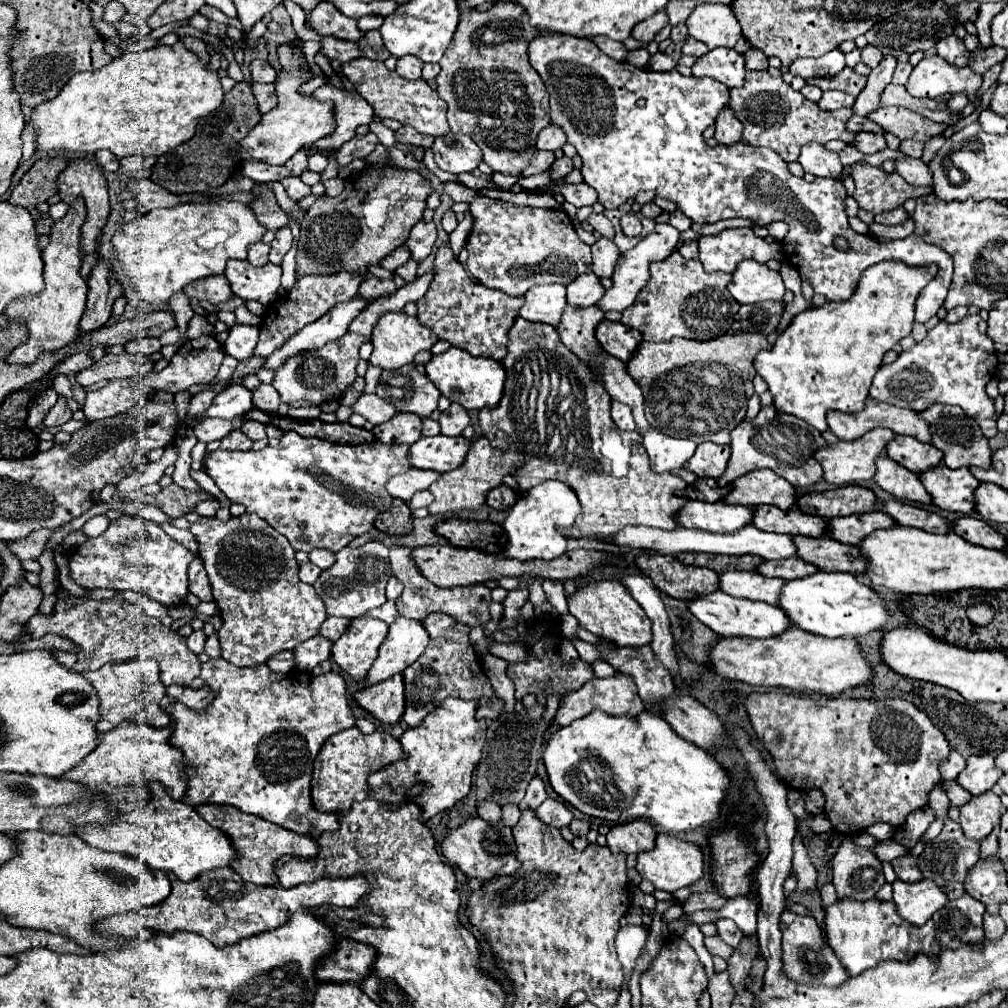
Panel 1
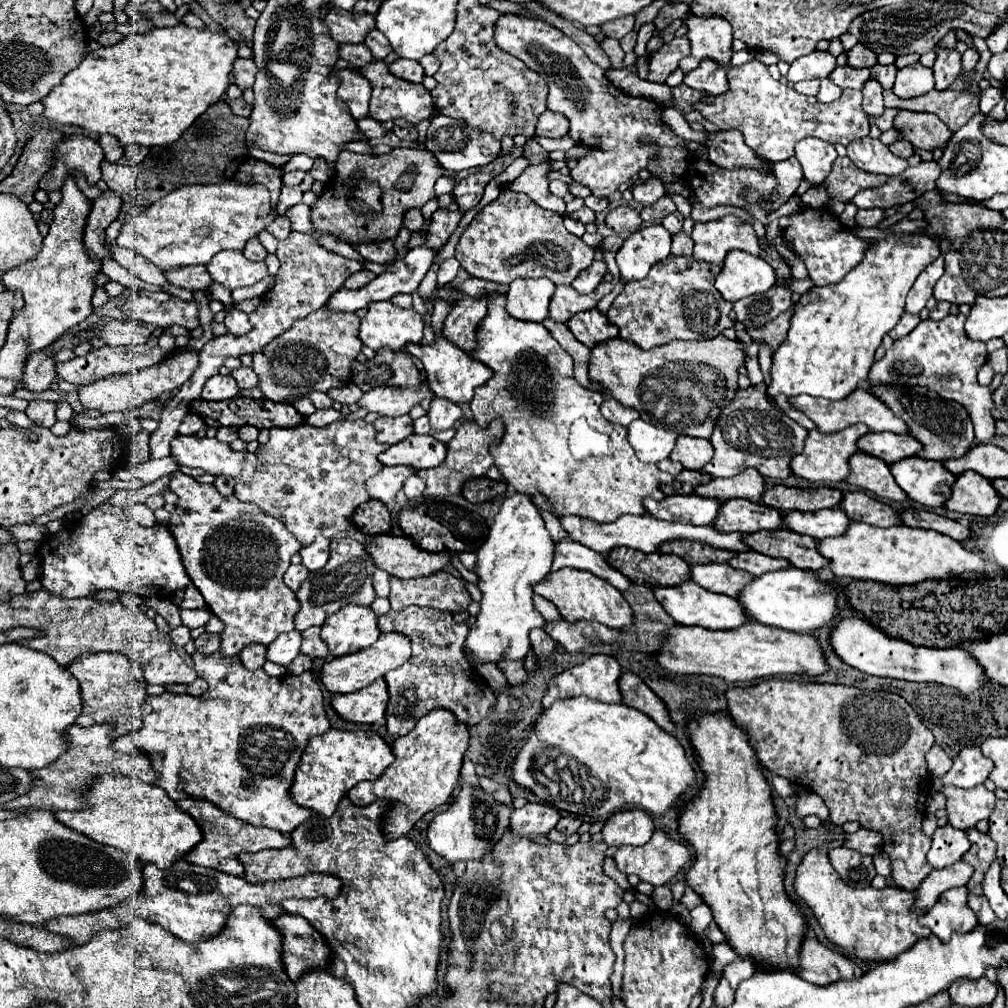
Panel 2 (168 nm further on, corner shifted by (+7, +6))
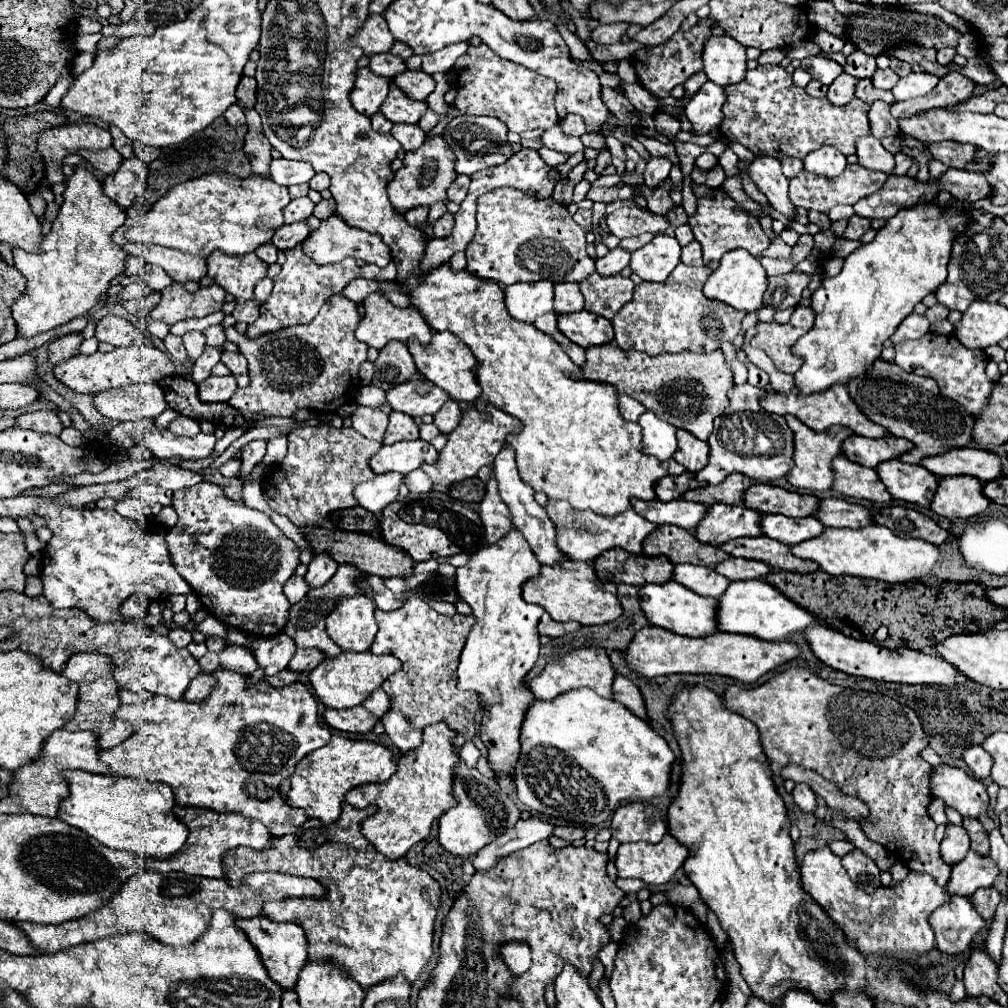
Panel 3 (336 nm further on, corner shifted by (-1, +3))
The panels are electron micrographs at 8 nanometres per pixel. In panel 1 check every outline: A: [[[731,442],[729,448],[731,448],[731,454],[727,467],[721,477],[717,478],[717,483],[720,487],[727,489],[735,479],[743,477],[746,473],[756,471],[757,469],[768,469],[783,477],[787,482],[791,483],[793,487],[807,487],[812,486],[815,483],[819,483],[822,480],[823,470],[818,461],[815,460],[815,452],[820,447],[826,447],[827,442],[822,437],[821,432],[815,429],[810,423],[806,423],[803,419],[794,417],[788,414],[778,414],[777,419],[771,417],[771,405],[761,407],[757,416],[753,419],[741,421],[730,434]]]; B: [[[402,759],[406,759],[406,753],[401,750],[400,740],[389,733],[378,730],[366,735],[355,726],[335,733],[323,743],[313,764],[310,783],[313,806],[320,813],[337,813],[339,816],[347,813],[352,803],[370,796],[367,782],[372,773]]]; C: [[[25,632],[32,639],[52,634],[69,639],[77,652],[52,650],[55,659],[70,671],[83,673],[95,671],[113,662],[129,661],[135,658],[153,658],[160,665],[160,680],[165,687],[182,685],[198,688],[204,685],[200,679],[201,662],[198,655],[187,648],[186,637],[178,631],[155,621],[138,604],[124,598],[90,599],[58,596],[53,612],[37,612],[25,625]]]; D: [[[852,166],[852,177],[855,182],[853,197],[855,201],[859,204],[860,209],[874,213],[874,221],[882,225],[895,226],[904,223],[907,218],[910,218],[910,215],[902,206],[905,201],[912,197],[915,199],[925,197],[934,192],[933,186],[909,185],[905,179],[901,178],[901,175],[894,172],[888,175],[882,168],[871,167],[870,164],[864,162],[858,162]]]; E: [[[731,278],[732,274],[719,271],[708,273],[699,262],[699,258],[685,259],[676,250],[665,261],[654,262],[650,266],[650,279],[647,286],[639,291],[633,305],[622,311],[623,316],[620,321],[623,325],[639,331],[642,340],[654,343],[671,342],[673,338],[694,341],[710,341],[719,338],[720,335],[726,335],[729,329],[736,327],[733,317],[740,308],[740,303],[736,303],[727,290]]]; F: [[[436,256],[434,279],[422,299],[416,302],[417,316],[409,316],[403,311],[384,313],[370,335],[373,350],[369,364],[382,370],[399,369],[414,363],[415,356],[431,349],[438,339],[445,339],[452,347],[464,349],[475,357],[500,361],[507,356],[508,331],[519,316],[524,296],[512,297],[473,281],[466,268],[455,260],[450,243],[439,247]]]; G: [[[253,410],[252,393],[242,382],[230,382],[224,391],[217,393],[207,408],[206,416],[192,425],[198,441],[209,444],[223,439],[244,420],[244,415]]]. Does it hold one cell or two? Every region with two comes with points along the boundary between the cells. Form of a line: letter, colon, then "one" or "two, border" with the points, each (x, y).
A: one
B: one
C: one
D: two, border (901, 206), (899, 205), (874, 215)
E: one
F: two, border (416, 316), (426, 326), (438, 338)
G: two, border (206, 416), (228, 418), (236, 423)

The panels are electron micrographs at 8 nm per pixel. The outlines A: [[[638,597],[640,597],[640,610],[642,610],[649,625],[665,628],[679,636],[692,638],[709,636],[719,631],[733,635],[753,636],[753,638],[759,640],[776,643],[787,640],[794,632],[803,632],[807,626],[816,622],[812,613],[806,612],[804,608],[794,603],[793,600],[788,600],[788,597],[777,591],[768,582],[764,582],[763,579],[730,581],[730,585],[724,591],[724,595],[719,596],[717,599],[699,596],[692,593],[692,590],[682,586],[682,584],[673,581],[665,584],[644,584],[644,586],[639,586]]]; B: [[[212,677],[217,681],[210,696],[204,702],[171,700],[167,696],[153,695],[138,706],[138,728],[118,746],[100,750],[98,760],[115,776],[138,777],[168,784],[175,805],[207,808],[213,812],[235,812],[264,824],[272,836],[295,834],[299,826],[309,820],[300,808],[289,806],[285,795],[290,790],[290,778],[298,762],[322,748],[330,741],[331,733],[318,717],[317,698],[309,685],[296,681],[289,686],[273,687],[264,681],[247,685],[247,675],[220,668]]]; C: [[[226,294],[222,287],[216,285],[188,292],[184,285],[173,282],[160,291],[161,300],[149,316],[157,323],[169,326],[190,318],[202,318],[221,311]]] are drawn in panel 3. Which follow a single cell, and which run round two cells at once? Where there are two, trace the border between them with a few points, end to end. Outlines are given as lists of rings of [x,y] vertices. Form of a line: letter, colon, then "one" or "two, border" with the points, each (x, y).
A: two, border (716, 599), (715, 627), (717, 630)
B: one
C: one

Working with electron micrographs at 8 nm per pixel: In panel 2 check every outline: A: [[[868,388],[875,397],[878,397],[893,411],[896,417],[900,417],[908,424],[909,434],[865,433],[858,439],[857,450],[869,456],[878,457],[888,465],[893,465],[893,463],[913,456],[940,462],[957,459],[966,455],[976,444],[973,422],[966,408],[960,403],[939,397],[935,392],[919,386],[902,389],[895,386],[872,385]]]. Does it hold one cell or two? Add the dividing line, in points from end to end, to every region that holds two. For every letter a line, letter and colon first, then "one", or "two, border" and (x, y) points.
A: two, border (908, 434), (911, 434), (922, 446), (917, 455)

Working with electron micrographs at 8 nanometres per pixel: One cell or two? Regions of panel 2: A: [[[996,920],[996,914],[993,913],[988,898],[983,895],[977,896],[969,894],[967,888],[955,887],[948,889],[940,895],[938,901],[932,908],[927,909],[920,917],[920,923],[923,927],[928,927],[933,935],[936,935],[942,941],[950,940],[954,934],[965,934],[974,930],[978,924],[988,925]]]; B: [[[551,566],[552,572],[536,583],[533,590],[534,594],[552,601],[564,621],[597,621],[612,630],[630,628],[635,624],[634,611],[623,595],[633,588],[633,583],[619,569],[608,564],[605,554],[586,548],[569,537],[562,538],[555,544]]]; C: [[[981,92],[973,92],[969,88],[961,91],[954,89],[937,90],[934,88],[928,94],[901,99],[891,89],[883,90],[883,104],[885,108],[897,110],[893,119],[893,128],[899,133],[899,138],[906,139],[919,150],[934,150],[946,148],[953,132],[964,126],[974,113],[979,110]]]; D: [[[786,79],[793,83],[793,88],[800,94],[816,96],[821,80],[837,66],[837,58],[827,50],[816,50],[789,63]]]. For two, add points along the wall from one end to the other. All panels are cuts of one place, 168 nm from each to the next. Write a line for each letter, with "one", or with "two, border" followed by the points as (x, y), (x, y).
A: two, border (969, 894), (966, 900), (967, 906), (979, 923)
B: two, border (552, 572), (564, 566), (588, 570), (604, 578), (623, 593)
C: two, border (897, 110), (907, 109), (911, 111), (933, 112), (952, 132)
D: two, border (820, 80), (802, 79), (793, 83)

